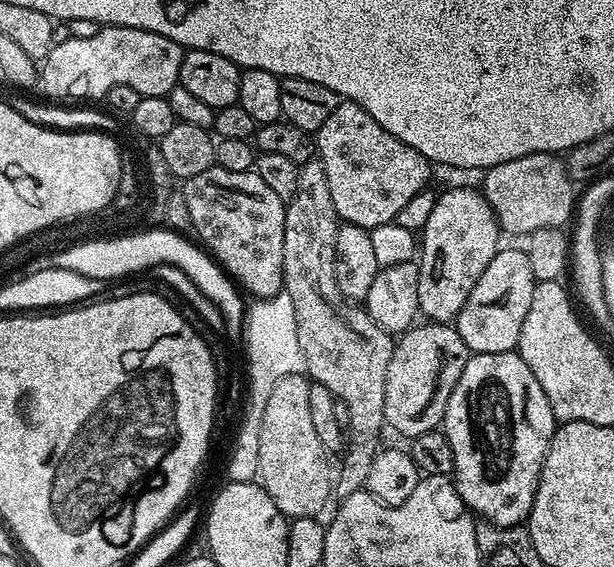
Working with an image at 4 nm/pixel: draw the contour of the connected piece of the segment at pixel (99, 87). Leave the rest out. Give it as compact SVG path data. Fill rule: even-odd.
M102 26L95 36L87 40L68 38L63 44L53 45L39 66L39 87L49 98L101 98L110 93L115 84L127 84L142 96L166 97L180 83L181 65L185 50L175 40L126 26Z

